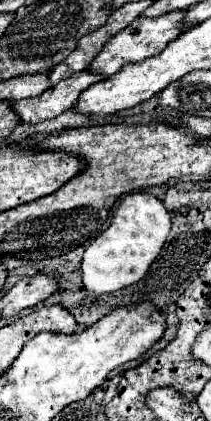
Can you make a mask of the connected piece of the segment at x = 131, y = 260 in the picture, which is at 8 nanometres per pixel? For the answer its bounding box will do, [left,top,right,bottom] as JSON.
[82,192,172,294]

